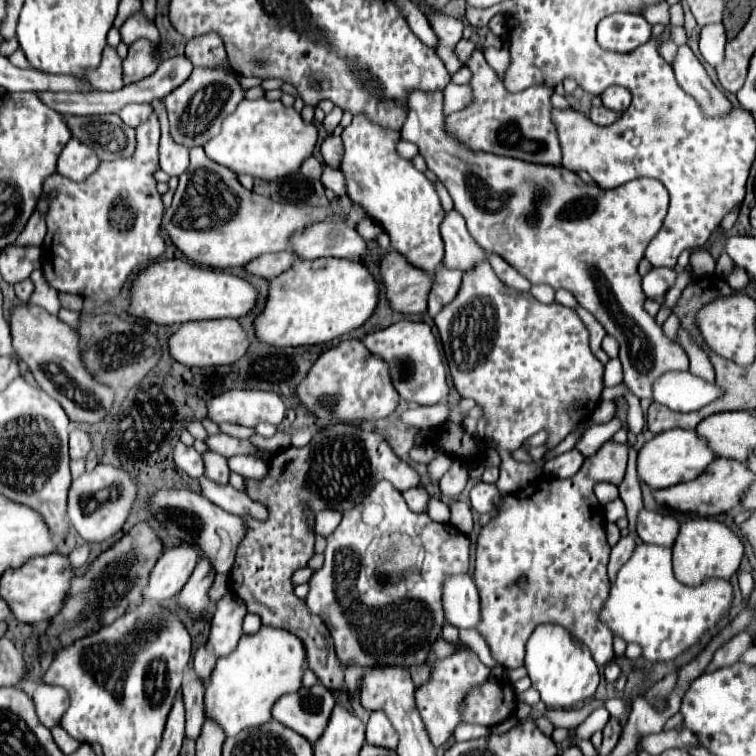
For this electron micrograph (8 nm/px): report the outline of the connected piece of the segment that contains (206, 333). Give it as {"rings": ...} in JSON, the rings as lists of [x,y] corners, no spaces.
{"rings":[[[212,319],[212,321],[192,321],[180,325],[170,337],[170,353],[176,361],[190,367],[212,367],[212,365],[232,365],[242,359],[248,351],[250,341],[238,319]]]}

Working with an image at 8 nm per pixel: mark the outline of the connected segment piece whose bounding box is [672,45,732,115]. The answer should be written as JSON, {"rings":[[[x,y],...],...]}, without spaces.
{"rings":[[[688,45],[678,47],[676,59],[672,61],[672,69],[678,85],[698,99],[706,115],[724,115],[732,109],[730,101],[710,81],[706,69],[702,67],[702,63],[696,59],[696,55]]]}

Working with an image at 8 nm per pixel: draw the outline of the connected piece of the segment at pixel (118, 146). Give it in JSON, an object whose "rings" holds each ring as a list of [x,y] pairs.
{"rings":[[[118,115],[66,117],[72,137],[90,145],[102,161],[130,157],[136,149],[136,131],[120,121]]]}

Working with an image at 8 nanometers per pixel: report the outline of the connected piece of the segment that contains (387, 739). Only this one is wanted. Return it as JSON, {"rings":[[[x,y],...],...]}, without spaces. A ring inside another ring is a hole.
{"rings":[[[372,711],[370,721],[366,723],[366,741],[378,747],[396,749],[398,745],[398,733],[394,733],[390,719],[382,711]]]}

